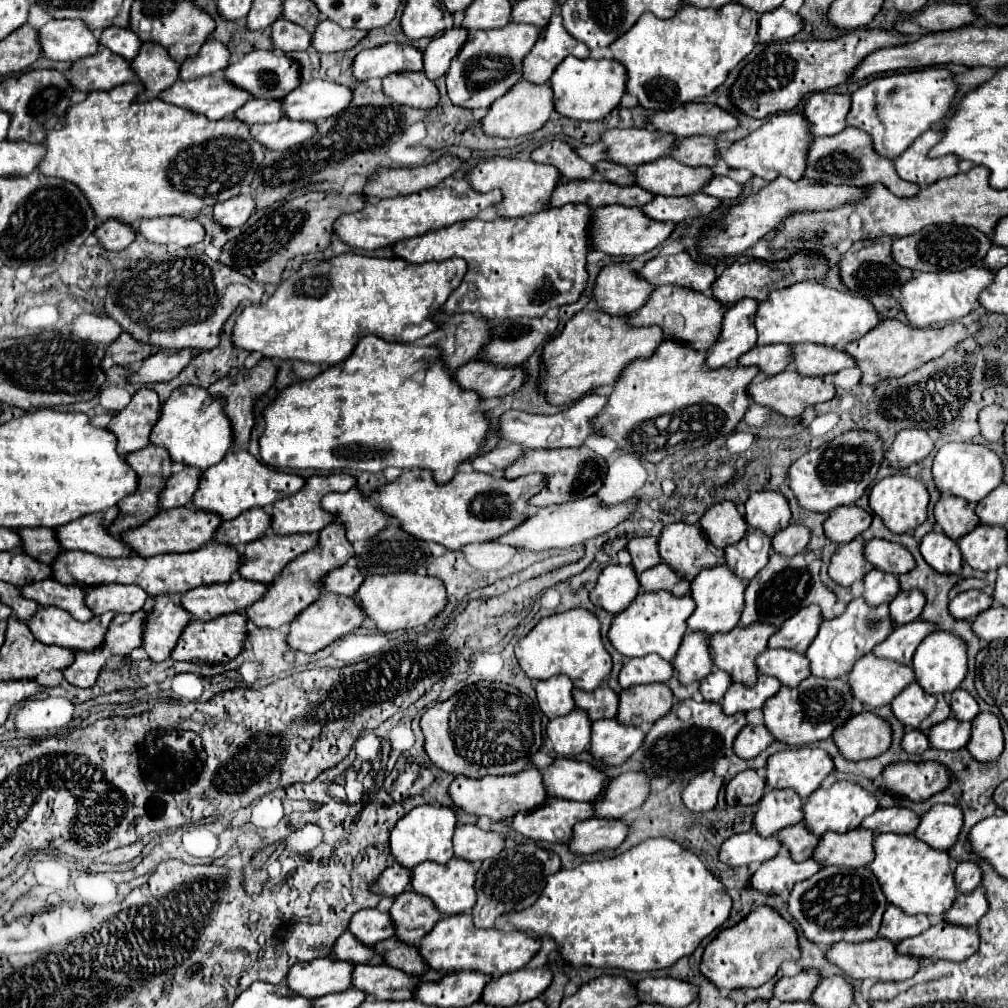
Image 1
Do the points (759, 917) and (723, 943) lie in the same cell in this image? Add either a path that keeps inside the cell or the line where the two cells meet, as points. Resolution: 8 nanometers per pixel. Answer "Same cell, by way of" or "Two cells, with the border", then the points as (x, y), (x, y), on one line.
Same cell, by way of (744, 951), (721, 950)

